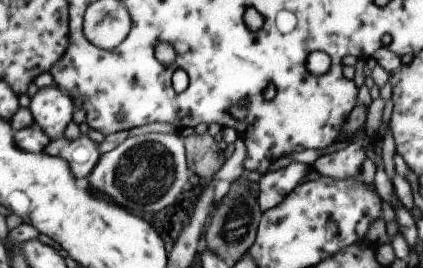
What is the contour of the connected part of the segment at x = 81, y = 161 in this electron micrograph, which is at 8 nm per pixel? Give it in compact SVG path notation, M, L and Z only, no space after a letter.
M80 134L78 139L68 141L68 138L62 135L48 141L41 153L48 157L64 159L74 179L83 182L101 154L98 151L98 144L90 140L86 135Z

